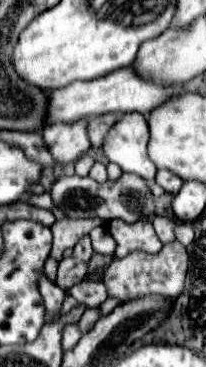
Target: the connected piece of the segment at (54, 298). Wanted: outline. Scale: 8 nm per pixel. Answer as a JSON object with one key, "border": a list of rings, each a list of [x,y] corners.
{"border":[[[42,277],[40,293],[42,293],[44,305],[46,305],[46,321],[48,323],[58,321],[62,317],[60,307],[62,307],[62,301],[64,301],[64,291],[58,285],[54,285],[52,281],[48,281],[48,277]]]}

